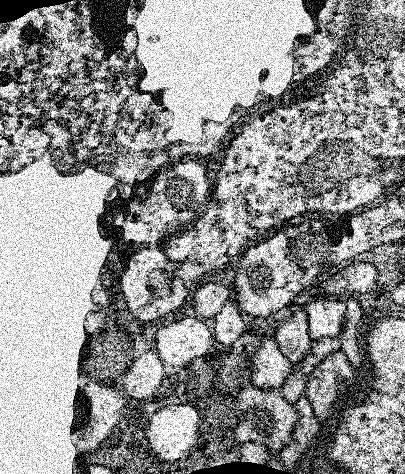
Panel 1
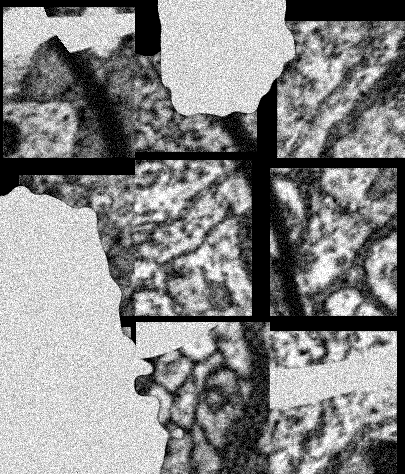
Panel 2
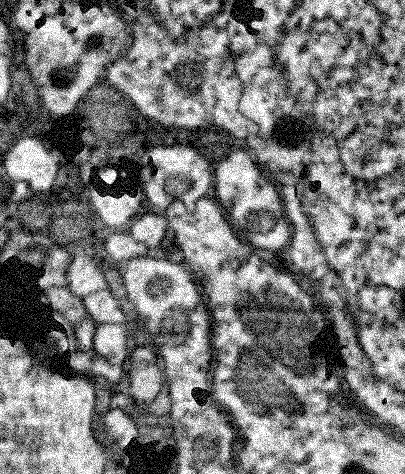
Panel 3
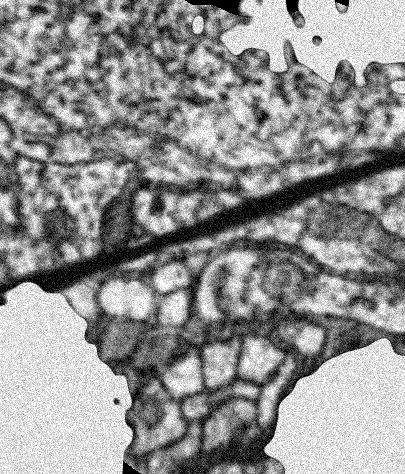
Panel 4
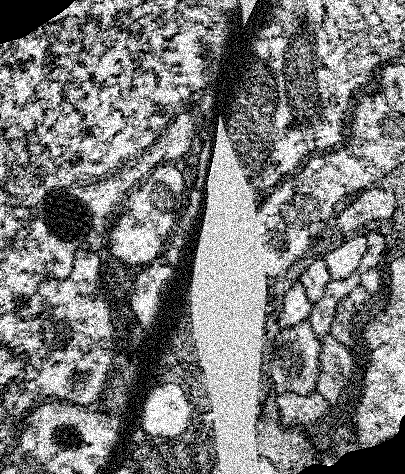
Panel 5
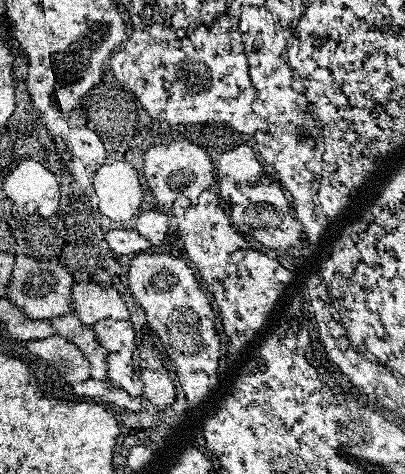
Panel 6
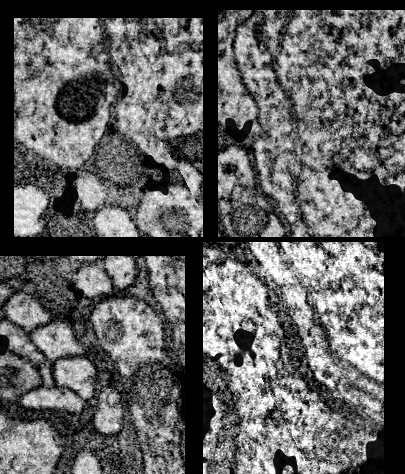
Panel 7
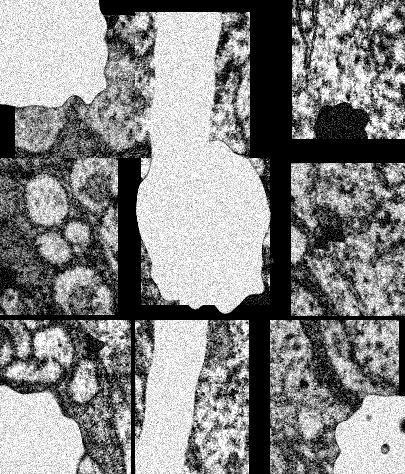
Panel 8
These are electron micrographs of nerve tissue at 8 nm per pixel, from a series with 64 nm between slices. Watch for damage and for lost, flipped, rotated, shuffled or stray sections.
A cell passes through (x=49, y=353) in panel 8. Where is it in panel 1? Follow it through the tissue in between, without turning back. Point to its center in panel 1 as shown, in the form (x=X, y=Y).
(x=325, y=316)

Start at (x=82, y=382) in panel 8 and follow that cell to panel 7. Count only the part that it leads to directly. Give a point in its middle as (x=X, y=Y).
(x=109, y=419)

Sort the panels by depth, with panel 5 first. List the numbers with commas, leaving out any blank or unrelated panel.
5, 3, 6, 1, 4, 7, 2, 8

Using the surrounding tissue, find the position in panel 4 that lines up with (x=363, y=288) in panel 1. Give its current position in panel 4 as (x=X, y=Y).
(x=307, y=344)

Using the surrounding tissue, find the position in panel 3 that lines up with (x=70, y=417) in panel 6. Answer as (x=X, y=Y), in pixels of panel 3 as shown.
(x=52, y=390)

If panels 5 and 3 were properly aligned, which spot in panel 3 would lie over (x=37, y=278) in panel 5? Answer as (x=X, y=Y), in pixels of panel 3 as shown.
(x=247, y=78)

